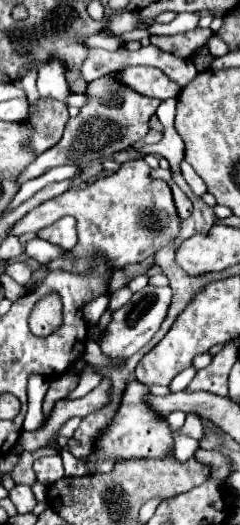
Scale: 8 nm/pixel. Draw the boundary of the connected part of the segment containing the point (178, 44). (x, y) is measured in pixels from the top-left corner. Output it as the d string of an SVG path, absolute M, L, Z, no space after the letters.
M195 28L185 34L175 34L175 36L151 36L151 42L167 52L179 54L181 58L191 58L191 54L209 40L211 30L207 28Z

